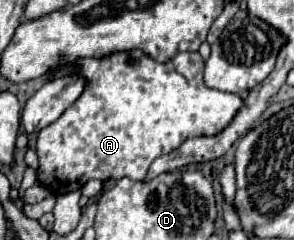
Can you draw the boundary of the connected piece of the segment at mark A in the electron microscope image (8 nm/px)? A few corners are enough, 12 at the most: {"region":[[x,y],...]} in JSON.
{"region":[[198,52],[76,58],[82,96],[38,134],[38,182],[144,180],[242,98]]}

